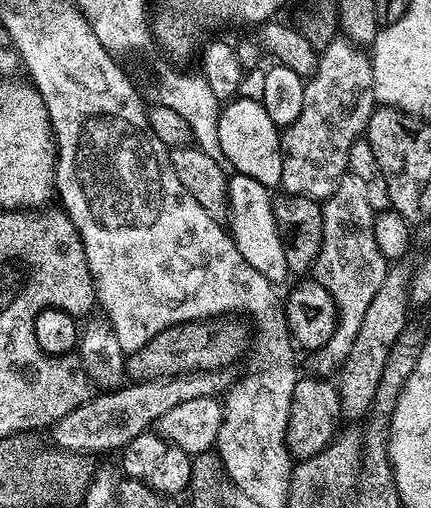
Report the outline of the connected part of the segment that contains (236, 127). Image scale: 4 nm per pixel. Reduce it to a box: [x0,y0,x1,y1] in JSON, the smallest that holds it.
[216,96,282,190]

